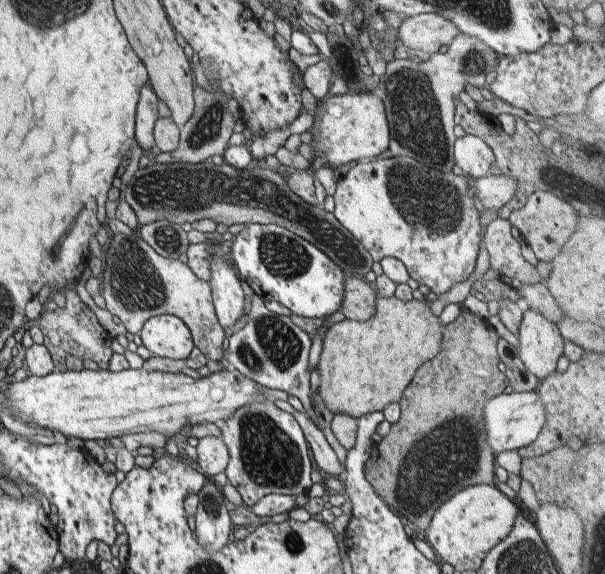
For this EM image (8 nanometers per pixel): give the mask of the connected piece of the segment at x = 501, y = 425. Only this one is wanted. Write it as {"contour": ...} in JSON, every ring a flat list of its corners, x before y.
{"contour":[[536,390,498,395,484,404,484,427,488,444,495,455,528,446,537,439,546,417,544,401]]}

